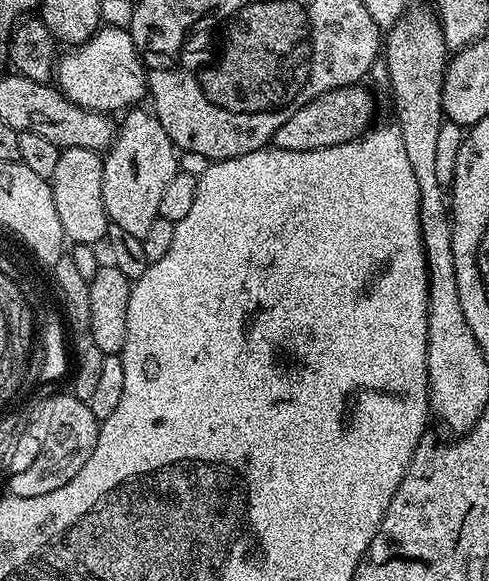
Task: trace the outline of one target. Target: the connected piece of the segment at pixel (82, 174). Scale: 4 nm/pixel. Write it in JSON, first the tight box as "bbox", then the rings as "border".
{"bbox":[49,148,109,246],"border":[[[89,148],[60,150],[57,169],[49,179],[53,192],[53,204],[61,220],[63,237],[68,243],[95,246],[107,236],[109,219],[105,212],[105,200],[101,196],[103,158],[100,151]]]}

